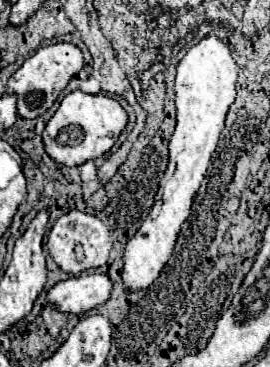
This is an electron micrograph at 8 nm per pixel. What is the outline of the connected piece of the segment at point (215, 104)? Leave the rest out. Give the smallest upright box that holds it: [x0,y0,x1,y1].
[123,36,237,290]

